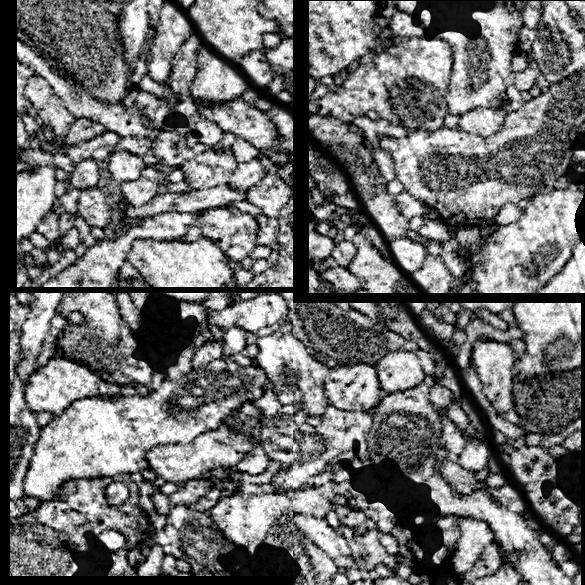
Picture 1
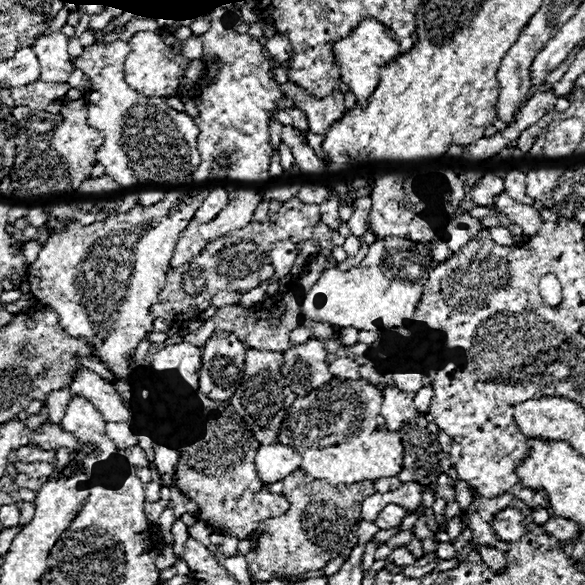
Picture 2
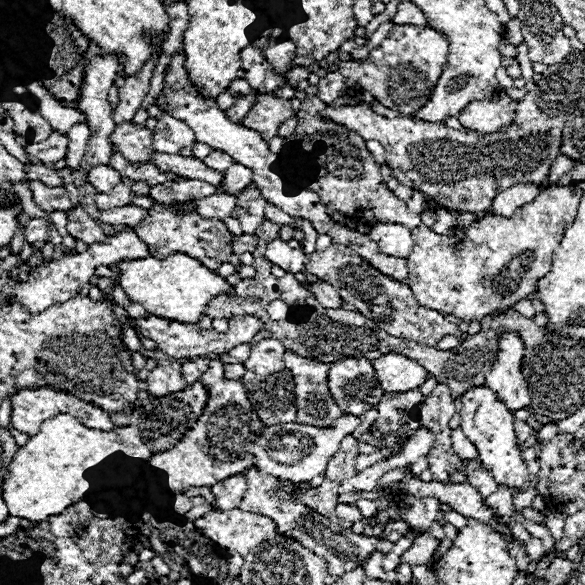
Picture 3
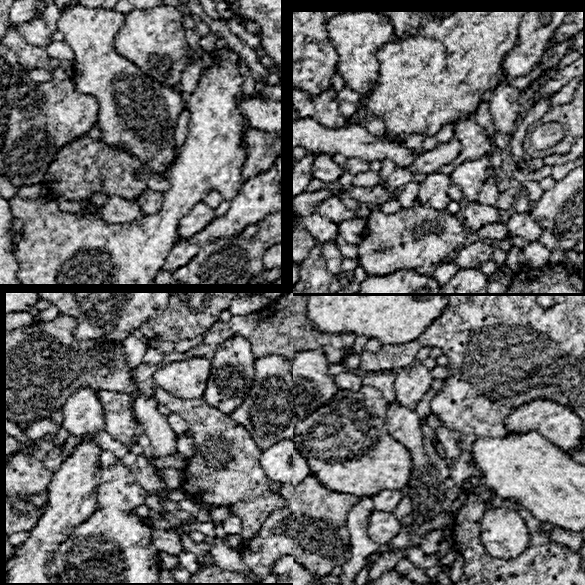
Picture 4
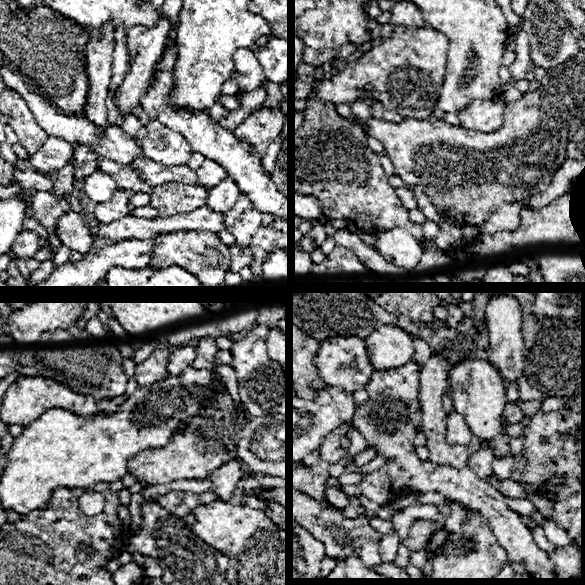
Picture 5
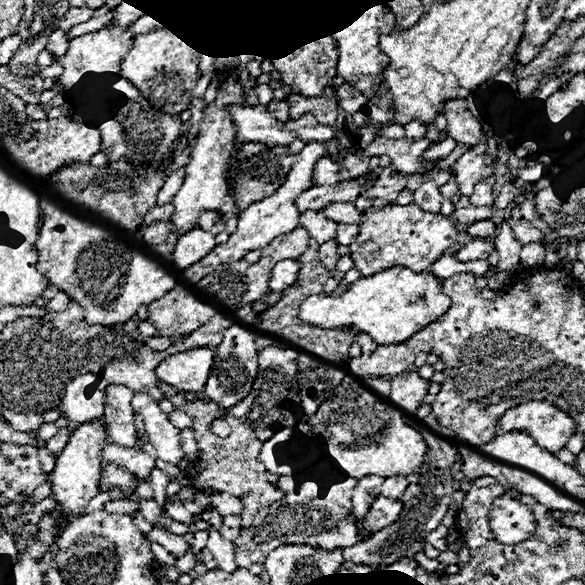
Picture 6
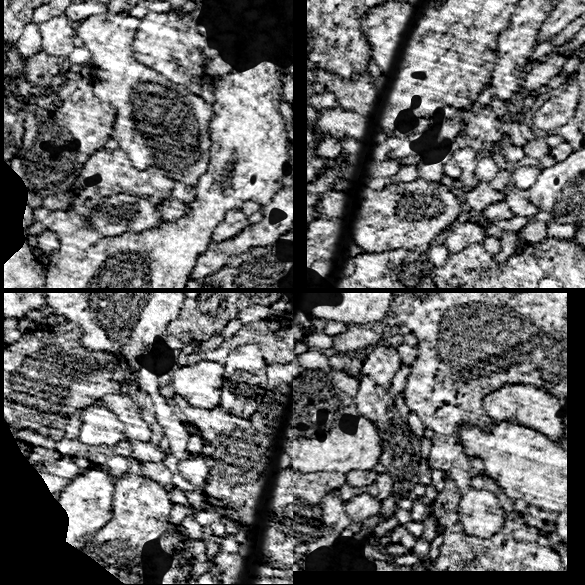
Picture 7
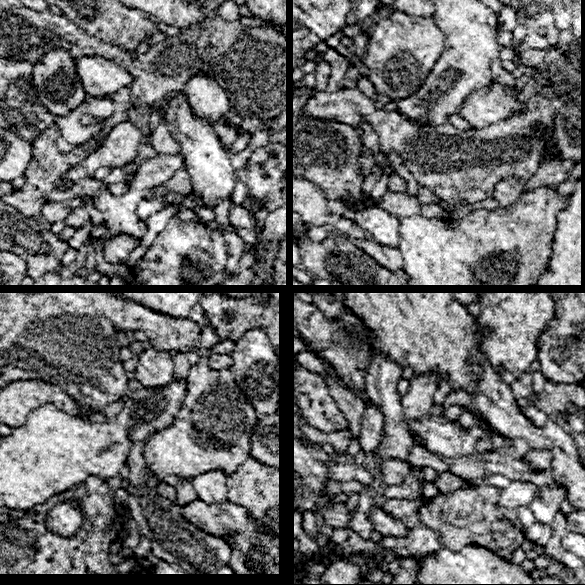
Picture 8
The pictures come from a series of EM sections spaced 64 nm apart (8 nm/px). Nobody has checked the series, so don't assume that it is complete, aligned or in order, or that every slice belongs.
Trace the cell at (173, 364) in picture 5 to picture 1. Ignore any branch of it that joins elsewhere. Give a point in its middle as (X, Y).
(209, 352)

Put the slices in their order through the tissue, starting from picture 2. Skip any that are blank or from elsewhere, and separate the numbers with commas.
2, 7, 4, 6, 8, 3, 5, 1

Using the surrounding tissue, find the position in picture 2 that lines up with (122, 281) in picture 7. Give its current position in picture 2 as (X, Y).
(104, 267)

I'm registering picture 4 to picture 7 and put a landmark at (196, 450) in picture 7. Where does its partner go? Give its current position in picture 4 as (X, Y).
(175, 442)

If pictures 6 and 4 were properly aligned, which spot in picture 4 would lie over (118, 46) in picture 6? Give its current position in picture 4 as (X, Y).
(116, 21)

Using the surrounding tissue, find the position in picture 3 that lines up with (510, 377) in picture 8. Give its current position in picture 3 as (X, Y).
(217, 86)

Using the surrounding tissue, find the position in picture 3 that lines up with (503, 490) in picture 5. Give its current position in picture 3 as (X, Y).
(509, 508)

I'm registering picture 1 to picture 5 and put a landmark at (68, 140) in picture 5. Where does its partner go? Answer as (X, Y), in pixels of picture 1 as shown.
(95, 121)

